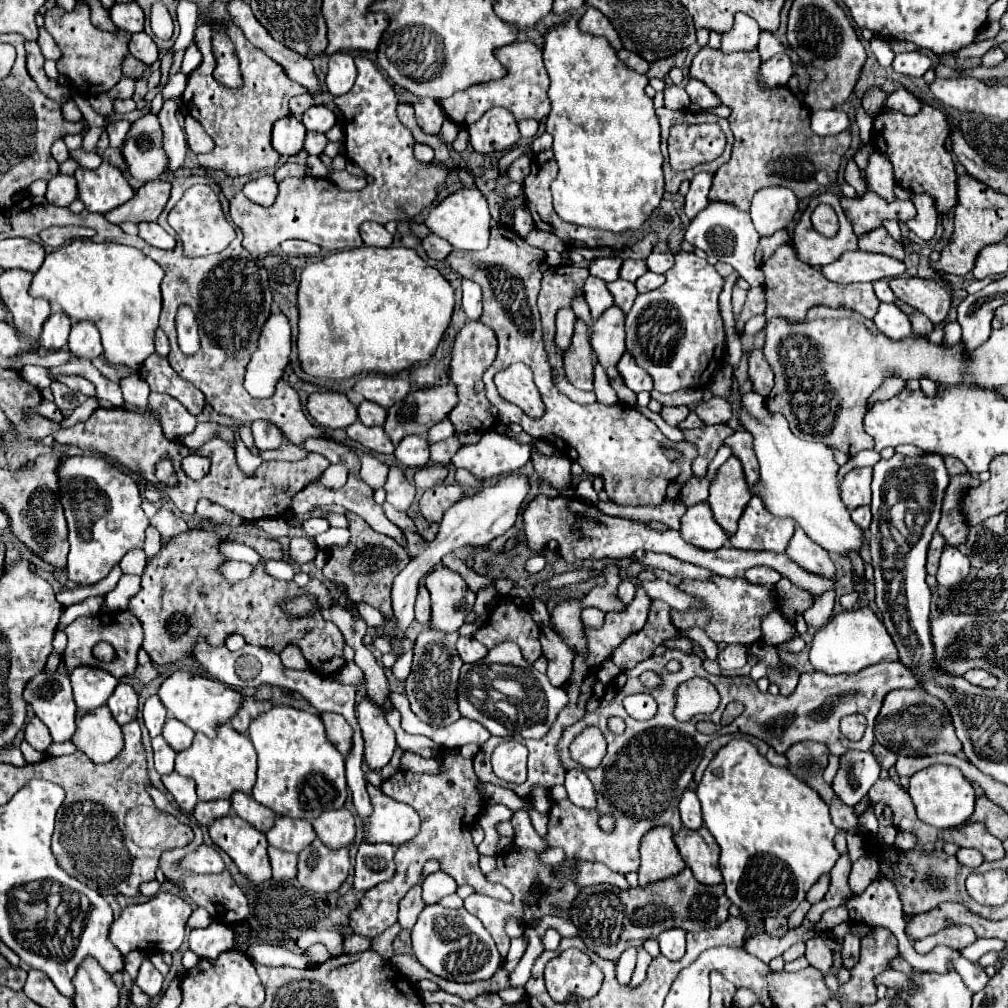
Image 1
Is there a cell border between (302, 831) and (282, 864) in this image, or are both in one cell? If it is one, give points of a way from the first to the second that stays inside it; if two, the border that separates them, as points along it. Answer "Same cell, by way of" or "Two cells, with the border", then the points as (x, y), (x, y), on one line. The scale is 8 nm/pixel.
Two cells, with the border (268, 845), (274, 846), (275, 848), (278, 848), (279, 850), (285, 852), (294, 852), (298, 855)

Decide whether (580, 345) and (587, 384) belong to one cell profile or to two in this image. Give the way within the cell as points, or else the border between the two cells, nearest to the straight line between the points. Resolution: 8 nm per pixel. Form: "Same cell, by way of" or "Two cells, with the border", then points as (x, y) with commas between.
Same cell, by way of (585, 367)

